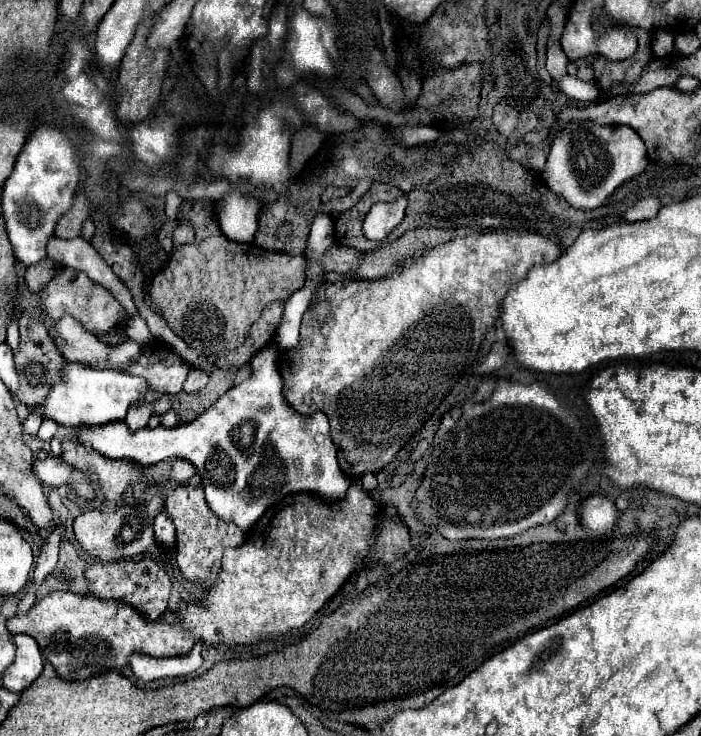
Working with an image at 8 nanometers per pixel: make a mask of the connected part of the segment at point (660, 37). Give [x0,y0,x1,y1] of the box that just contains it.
[653,31,675,57]

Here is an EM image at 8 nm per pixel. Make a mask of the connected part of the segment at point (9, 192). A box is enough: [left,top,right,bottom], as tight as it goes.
[1,127,79,267]

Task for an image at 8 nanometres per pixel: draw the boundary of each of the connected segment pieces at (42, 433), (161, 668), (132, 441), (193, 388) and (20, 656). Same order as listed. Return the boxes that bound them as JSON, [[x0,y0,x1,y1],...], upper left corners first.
[[37,419,57,441],[129,643,203,681],[77,345,351,531],[183,369,209,393],[1,635,43,693]]

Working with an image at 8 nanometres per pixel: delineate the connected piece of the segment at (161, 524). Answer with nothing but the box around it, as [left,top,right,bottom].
[155,511,175,547]

